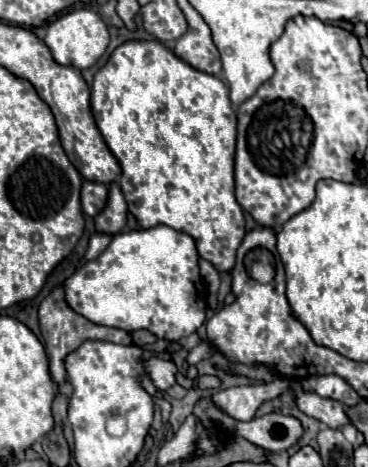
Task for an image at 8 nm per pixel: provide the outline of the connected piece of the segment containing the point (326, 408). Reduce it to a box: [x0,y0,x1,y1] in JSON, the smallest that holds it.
[291,381,351,429]

